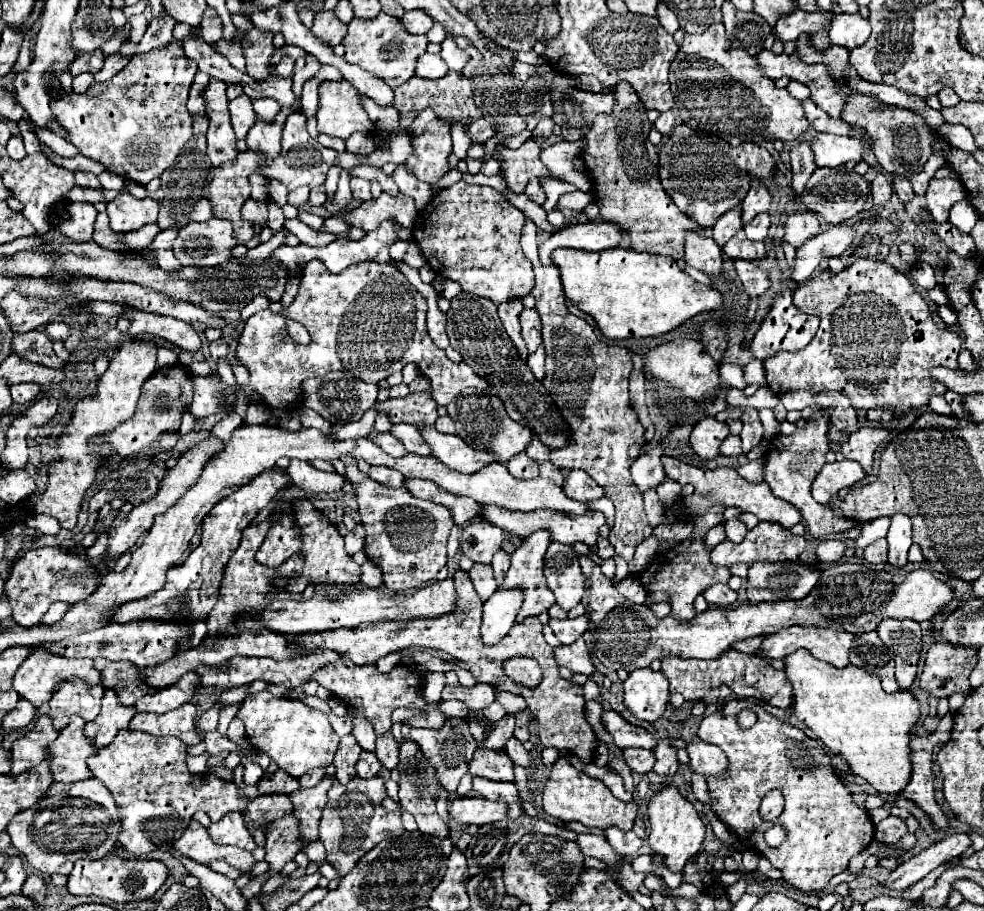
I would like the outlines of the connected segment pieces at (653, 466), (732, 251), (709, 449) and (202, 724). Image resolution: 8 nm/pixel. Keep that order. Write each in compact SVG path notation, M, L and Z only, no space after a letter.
M651 449L639 455L639 459L635 459L635 463L631 465L631 477L641 493L649 489L657 489L663 483L665 479L663 465L661 465L663 453L665 453L663 449Z
M739 229L731 241L727 241L723 245L723 253L731 259L749 259L749 261L757 261L765 257L765 245L759 241L749 241L747 235L743 235L743 229Z
M713 417L701 419L691 433L691 447L695 453L703 459L719 459L721 455L721 443L729 435L729 425L721 423Z
M215 703L209 711L205 711L205 713L201 715L201 719L197 721L199 729L201 729L201 731L217 731L217 721L219 721L221 711L223 711L223 705L221 705L221 703Z

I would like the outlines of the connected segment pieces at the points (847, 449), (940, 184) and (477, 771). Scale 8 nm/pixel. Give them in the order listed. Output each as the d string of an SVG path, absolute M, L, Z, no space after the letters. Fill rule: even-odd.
M883 427L857 429L855 433L851 433L849 441L841 447L841 453L847 459L859 461L861 467L865 469L865 473L871 473L871 469L873 469L873 455L875 455L877 447L881 445L881 441L887 435L889 435L889 429L883 429Z
M931 179L927 193L927 207L937 223L945 223L949 209L953 203L963 199L963 187L959 185L959 179Z
M477 747L469 763L469 773L473 777L485 777L491 781L515 781L513 761L505 751Z

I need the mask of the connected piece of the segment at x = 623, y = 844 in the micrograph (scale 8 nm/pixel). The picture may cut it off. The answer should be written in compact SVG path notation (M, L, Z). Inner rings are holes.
M609 827L609 829L605 831L605 837L607 837L607 841L611 843L611 847L613 847L619 855L625 855L625 857L637 853L639 847L643 845L643 839L639 839L633 831L627 831L627 833L625 833L625 831L617 829L617 827Z

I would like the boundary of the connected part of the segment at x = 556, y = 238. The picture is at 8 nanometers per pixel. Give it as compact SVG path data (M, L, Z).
M593 221L581 225L567 225L549 235L545 243L539 245L539 259L543 265L551 265L551 253L557 247L573 247L583 251L603 251L617 247L621 241L621 231L613 223Z

